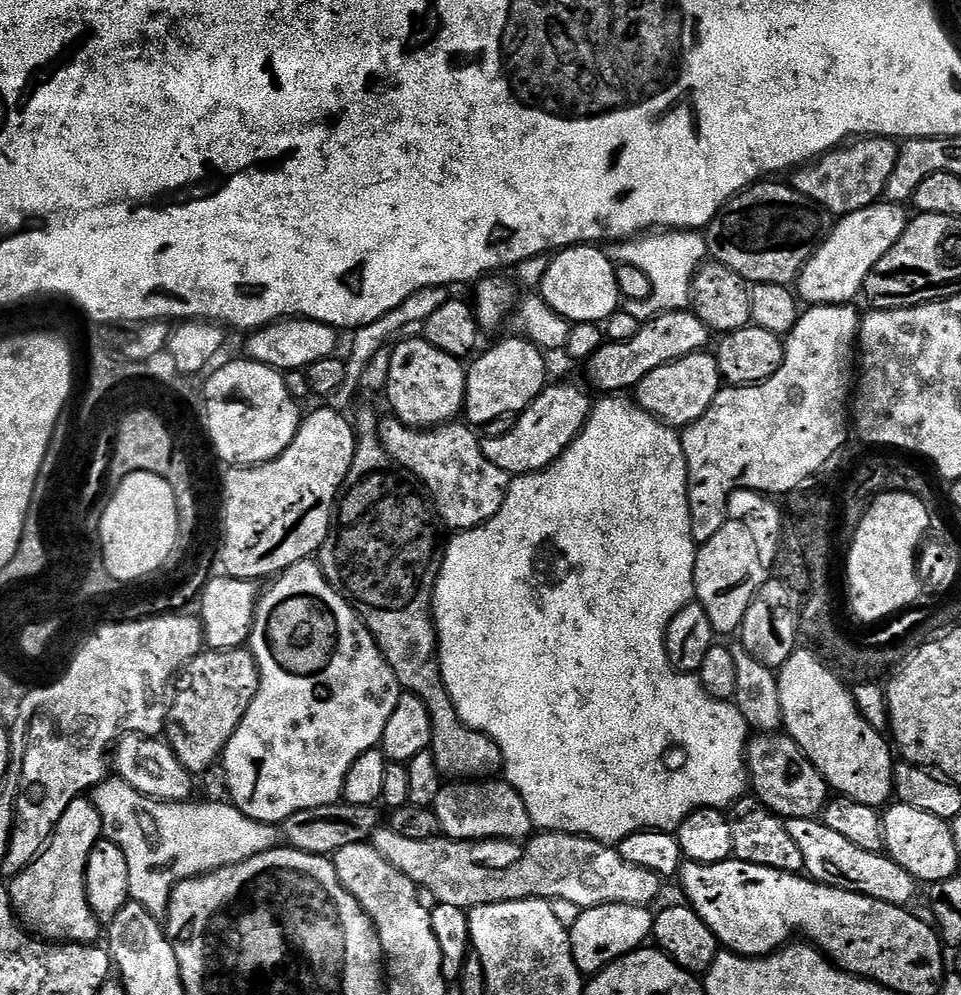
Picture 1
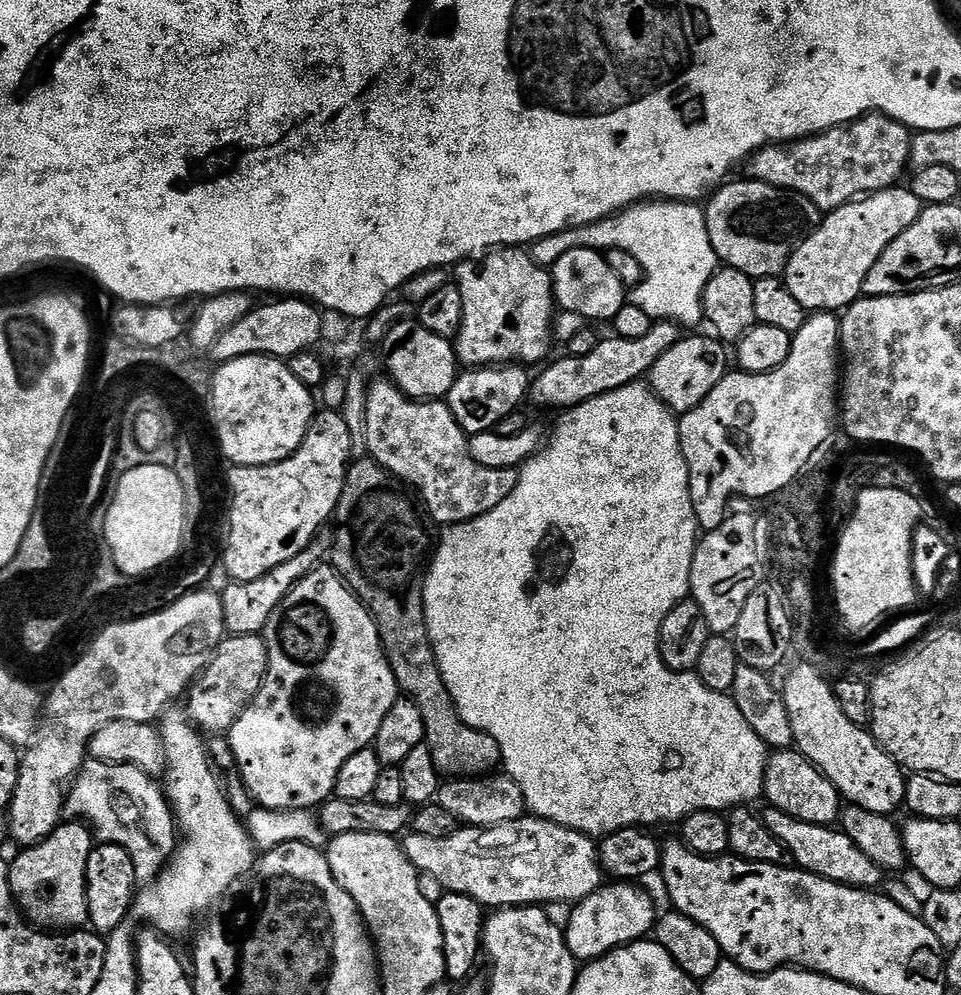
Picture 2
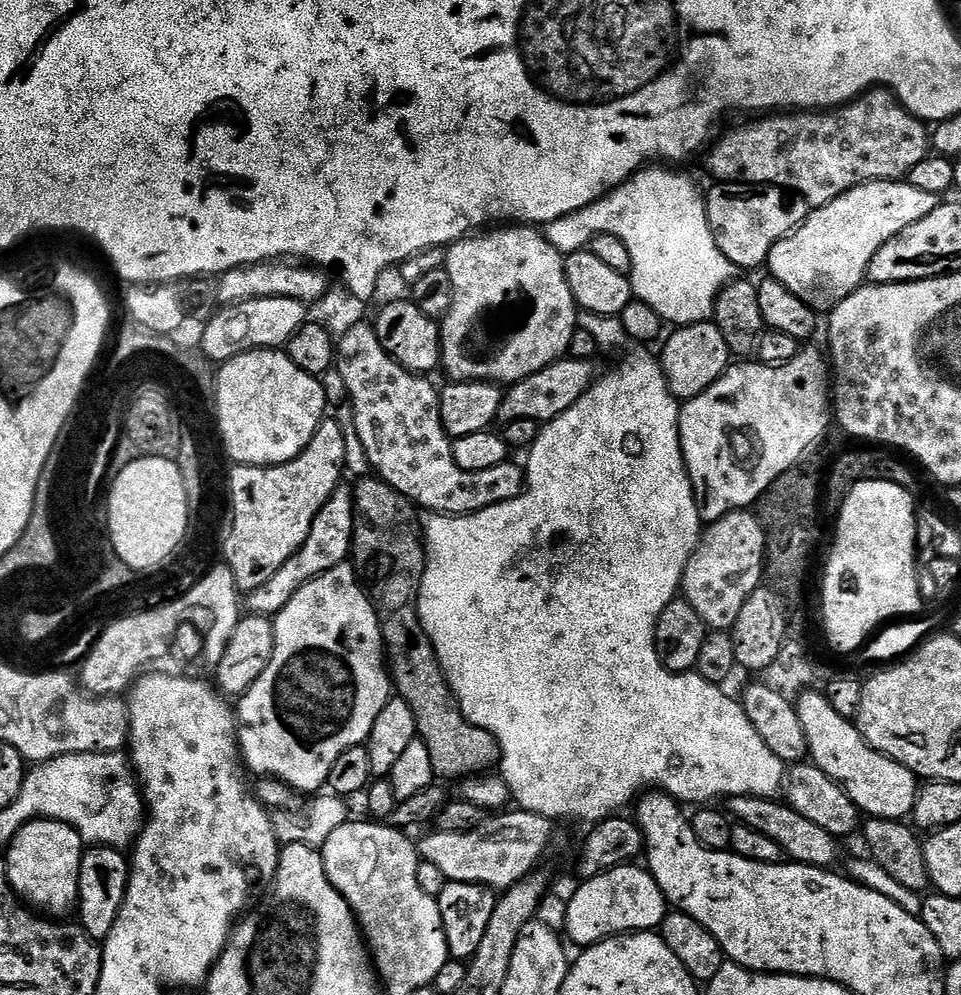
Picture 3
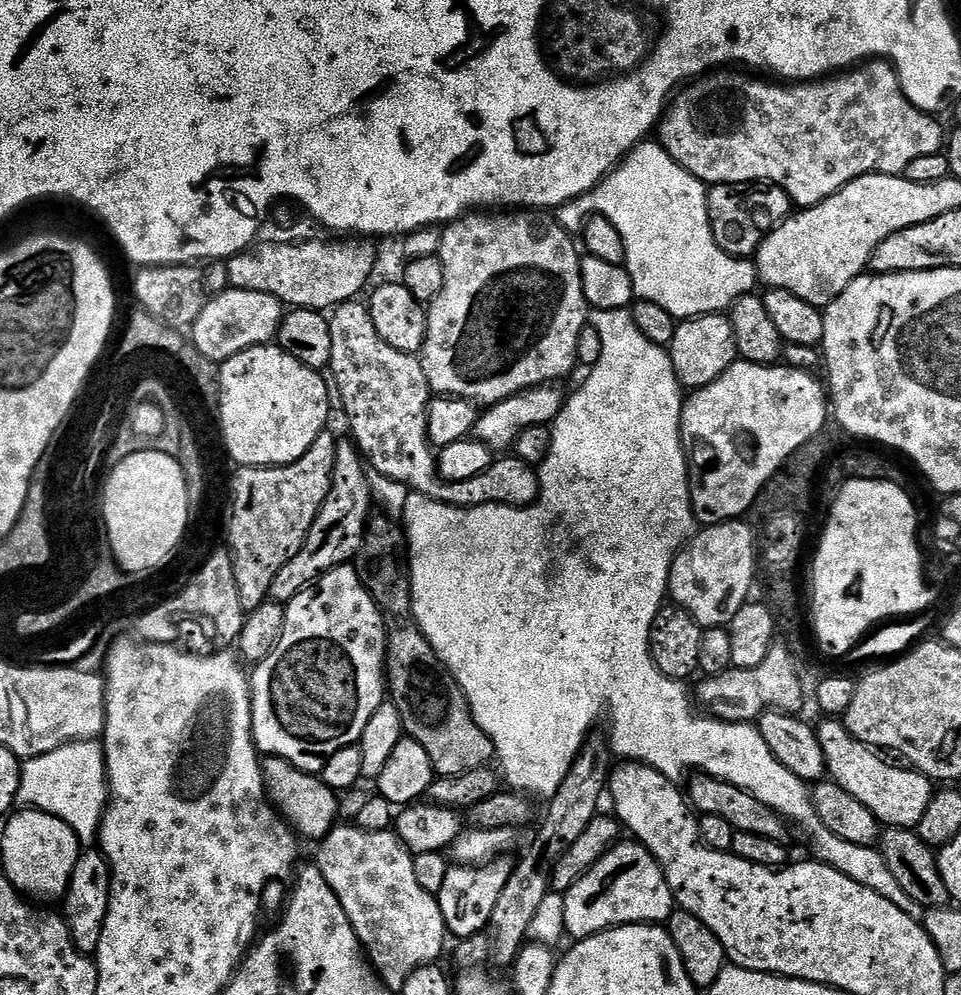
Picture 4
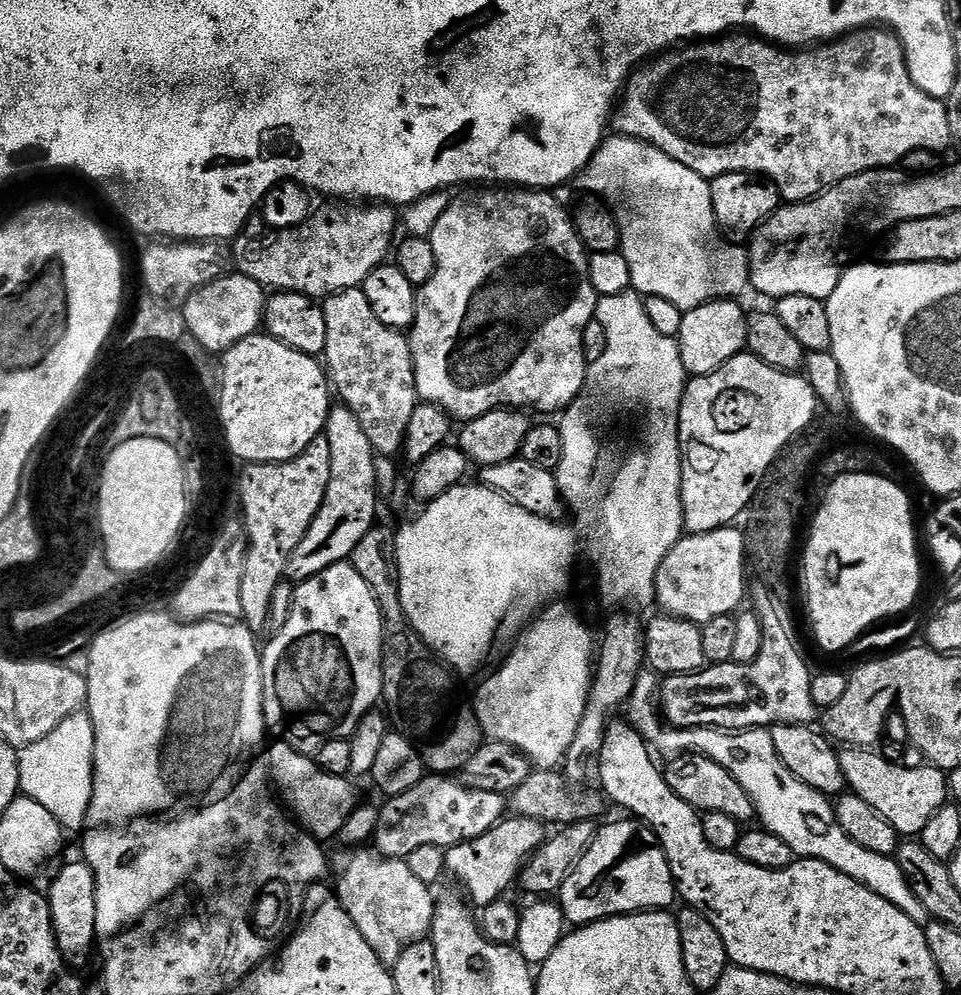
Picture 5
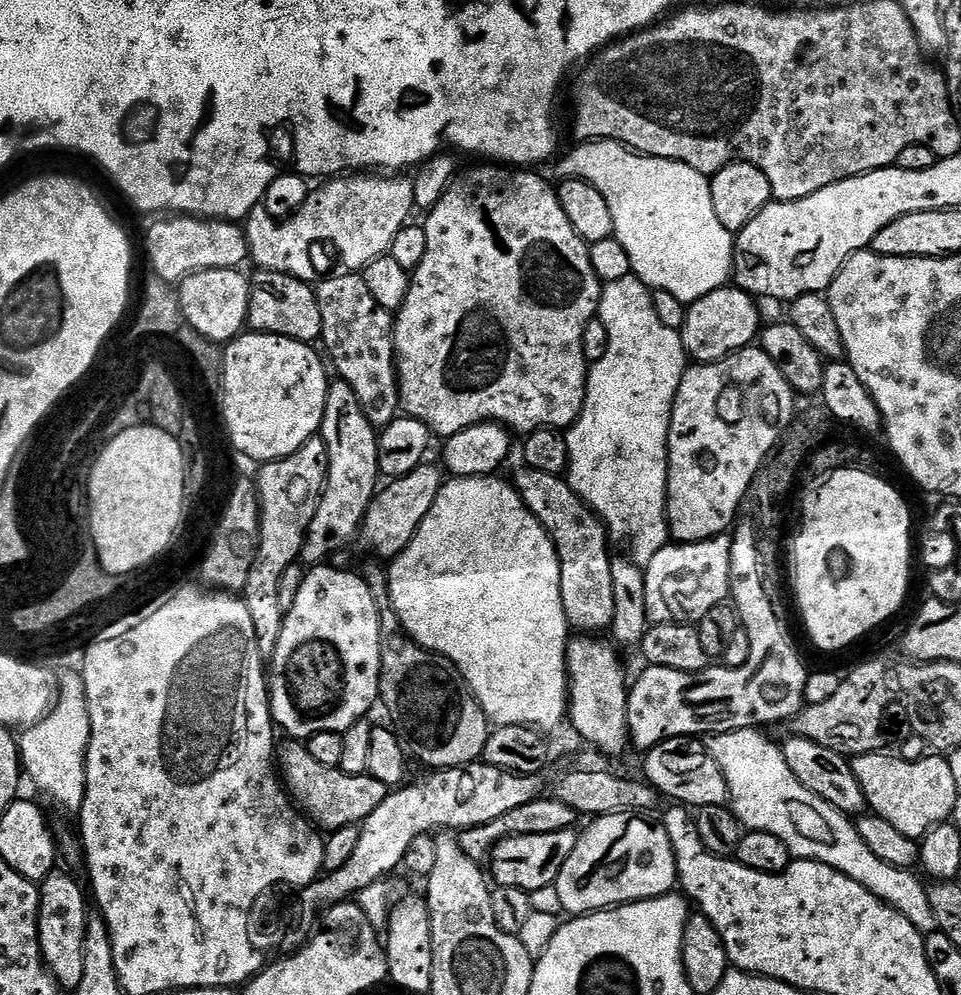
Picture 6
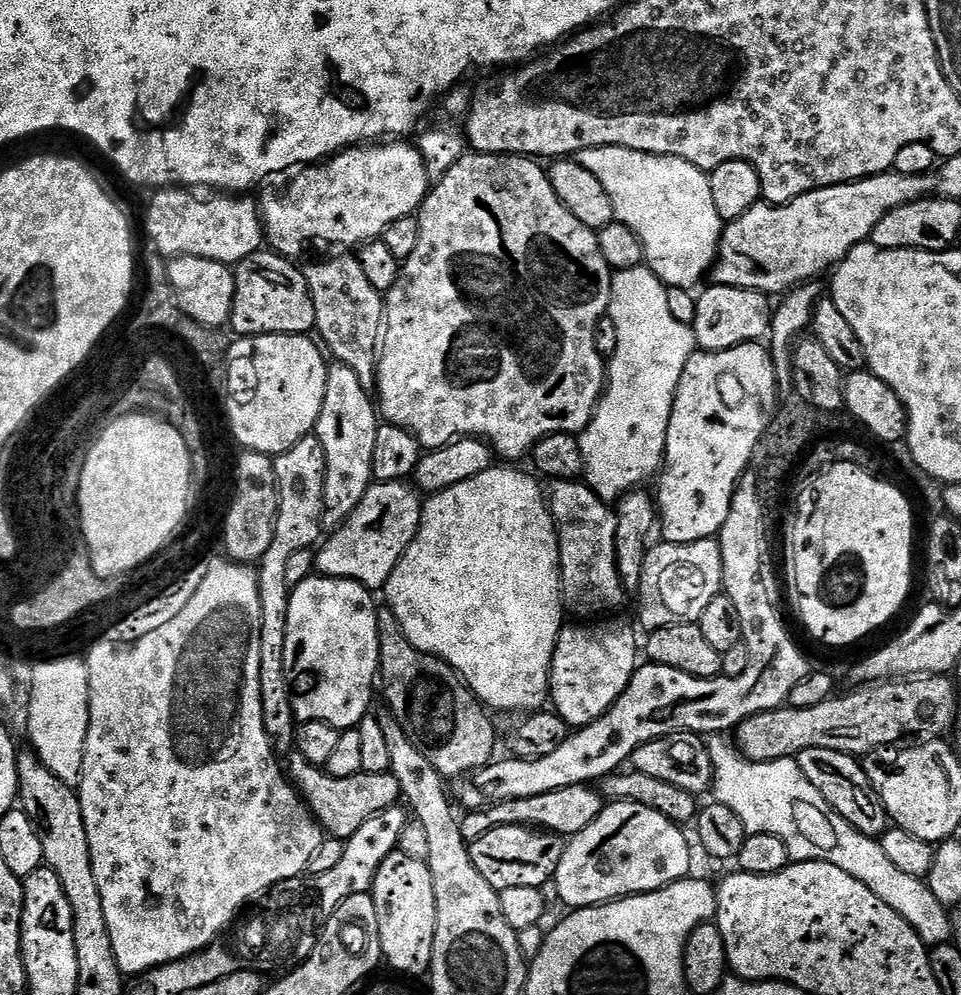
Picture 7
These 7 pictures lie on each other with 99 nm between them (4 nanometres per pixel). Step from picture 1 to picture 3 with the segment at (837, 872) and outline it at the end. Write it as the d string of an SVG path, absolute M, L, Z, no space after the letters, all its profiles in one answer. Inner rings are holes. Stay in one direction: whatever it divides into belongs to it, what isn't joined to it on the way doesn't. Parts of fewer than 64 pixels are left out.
M730 796L726 800L726 811L733 821L758 830L758 834L766 834L778 846L782 846L785 857L798 864L808 864L812 868L831 869L836 860L837 837L832 836L822 826L814 826L810 818L802 818L787 802L763 796Z

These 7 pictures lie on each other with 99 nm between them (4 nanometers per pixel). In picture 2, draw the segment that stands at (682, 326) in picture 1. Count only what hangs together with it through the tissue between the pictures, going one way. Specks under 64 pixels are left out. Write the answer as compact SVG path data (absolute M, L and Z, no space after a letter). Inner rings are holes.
M656 322L653 323L650 334L645 334L642 338L627 340L613 335L611 339L601 339L600 344L594 346L590 354L581 356L564 354L561 355L561 360L553 359L551 363L544 366L549 368L541 367L539 369L541 372L537 376L535 373L531 381L530 400L540 408L571 410L590 398L601 396L610 390L618 390L627 384L637 383L651 373L654 362L658 362L658 358L662 358L662 354L666 354L670 346L674 346L682 339L682 328L678 324Z

